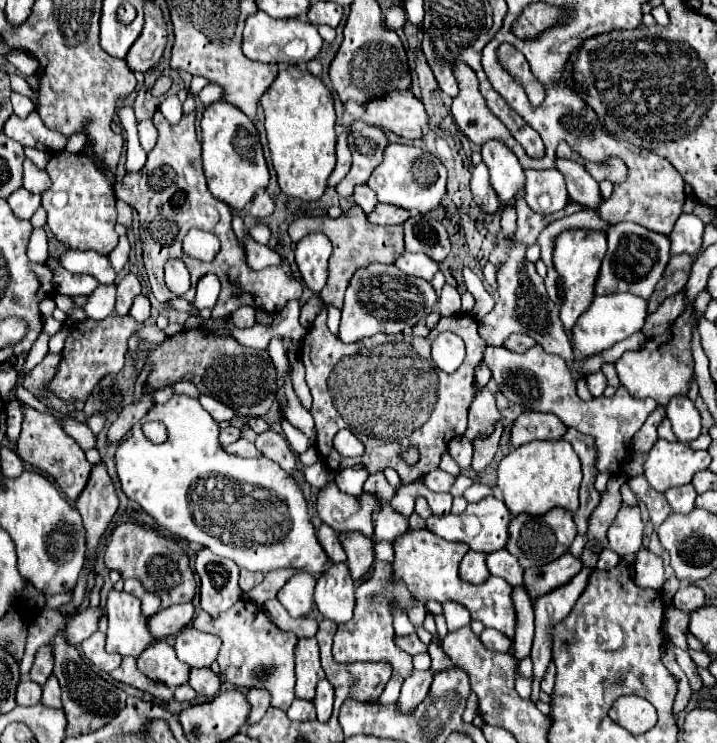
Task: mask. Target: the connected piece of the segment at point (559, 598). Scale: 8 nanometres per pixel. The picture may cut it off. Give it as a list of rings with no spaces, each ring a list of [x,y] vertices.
[[[583,568],[569,584],[563,588],[557,588],[545,596],[541,596],[535,602],[535,638],[533,638],[533,648],[531,648],[531,658],[533,658],[533,674],[537,678],[545,676],[547,664],[551,662],[551,628],[565,620],[569,616],[571,608],[575,606],[577,598],[587,586],[591,570]]]

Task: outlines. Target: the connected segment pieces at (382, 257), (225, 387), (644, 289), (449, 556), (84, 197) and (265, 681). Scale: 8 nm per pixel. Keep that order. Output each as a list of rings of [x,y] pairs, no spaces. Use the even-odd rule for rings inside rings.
[[[359,206],[349,208],[343,212],[339,218],[329,218],[329,216],[301,216],[295,222],[289,224],[289,236],[293,242],[301,240],[303,236],[311,232],[323,232],[331,244],[333,244],[333,254],[329,260],[329,280],[327,286],[321,290],[321,298],[325,304],[343,308],[343,294],[345,288],[353,276],[353,272],[365,264],[371,262],[381,262],[381,264],[393,264],[401,254],[403,254],[403,226],[377,226],[371,224],[365,216],[365,212]]]
[[[201,328],[181,330],[175,336],[165,338],[157,348],[151,348],[145,354],[145,364],[153,364],[153,370],[145,380],[143,394],[135,404],[129,404],[111,424],[109,428],[111,442],[119,442],[131,430],[131,426],[149,412],[149,408],[155,404],[155,400],[149,396],[151,390],[173,386],[177,380],[191,380],[205,396],[211,396],[227,404],[229,408],[237,410],[237,414],[249,418],[265,416],[271,404],[277,400],[279,392],[277,372],[271,358],[267,360],[267,350],[245,348],[233,338],[209,334]]]
[[[621,222],[609,226],[607,238],[609,248],[595,282],[595,294],[631,292],[635,296],[649,298],[669,262],[669,238],[663,234],[655,234],[635,222]]]
[[[407,530],[401,538],[393,542],[395,546],[395,560],[393,570],[395,576],[407,584],[409,592],[417,600],[453,600],[463,604],[473,620],[481,620],[487,628],[497,628],[507,638],[515,634],[515,610],[511,604],[511,586],[503,578],[487,578],[483,584],[473,586],[459,576],[459,562],[467,552],[463,542],[449,542],[435,536],[429,530]]]
[[[59,152],[49,164],[47,174],[53,186],[41,194],[43,208],[47,210],[47,226],[59,242],[75,250],[95,250],[109,254],[117,246],[117,234],[113,230],[117,222],[115,192],[109,180],[95,170],[95,164],[83,154]]]
[[[239,600],[233,608],[221,614],[219,620],[211,620],[207,612],[201,612],[193,620],[193,626],[197,630],[217,634],[223,640],[217,662],[227,682],[241,688],[267,688],[271,694],[271,706],[279,710],[287,710],[291,706],[291,700],[295,700],[295,644],[299,640],[295,634],[279,630],[269,616],[249,600]]]

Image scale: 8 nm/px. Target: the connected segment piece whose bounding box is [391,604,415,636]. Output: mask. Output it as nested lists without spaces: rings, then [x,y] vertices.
[[[397,604],[393,606],[391,614],[393,614],[393,628],[395,628],[395,634],[405,636],[405,634],[409,634],[409,632],[413,632],[413,630],[415,630],[415,628],[413,628],[413,624],[409,622],[409,618],[407,618],[407,612],[405,612],[405,610],[401,610]]]

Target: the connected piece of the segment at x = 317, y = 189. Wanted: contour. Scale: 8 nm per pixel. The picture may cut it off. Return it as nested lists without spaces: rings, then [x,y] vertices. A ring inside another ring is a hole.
[[[295,66],[279,72],[277,80],[263,94],[261,106],[263,106],[263,114],[265,114],[265,124],[267,124],[269,152],[271,152],[273,168],[277,172],[277,180],[279,180],[281,190],[287,196],[313,202],[313,200],[319,200],[325,194],[327,178],[331,176],[331,172],[335,168],[335,142],[337,142],[335,108],[333,108],[331,92],[325,88],[325,84],[319,78],[315,78],[309,72],[301,72],[295,78],[293,72],[297,72]]]

